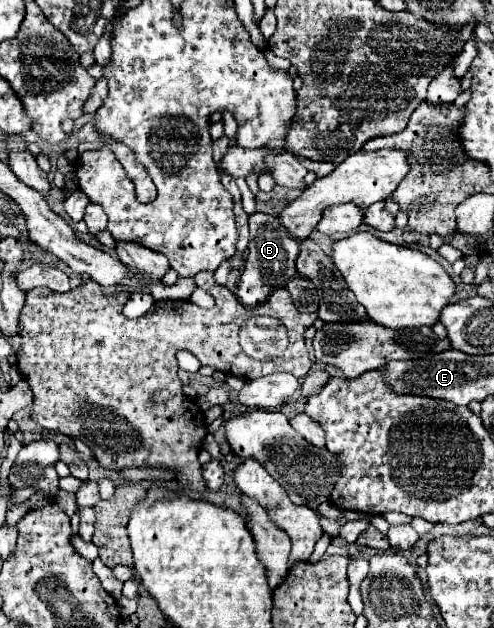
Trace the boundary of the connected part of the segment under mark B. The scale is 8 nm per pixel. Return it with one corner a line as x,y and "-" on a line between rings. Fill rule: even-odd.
255,213
249,217
249,231
251,237
243,263
241,283
237,285
237,297
245,307
257,307
271,295
273,289
285,287
287,281
297,273
295,261
299,255
299,243
287,235
285,227
281,227
277,217
265,213

